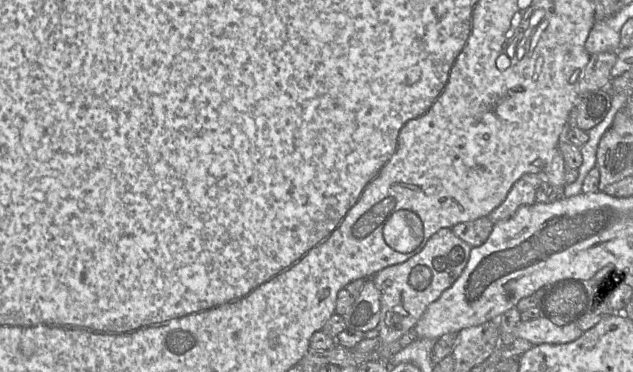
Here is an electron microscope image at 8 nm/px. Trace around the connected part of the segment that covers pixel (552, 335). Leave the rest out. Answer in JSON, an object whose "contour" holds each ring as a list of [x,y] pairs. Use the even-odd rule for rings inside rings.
{"contour":[[[548,316],[521,321],[513,332],[513,335],[539,344],[565,344],[578,339],[584,332],[579,328],[577,321],[565,325],[558,325],[552,322]]]}

